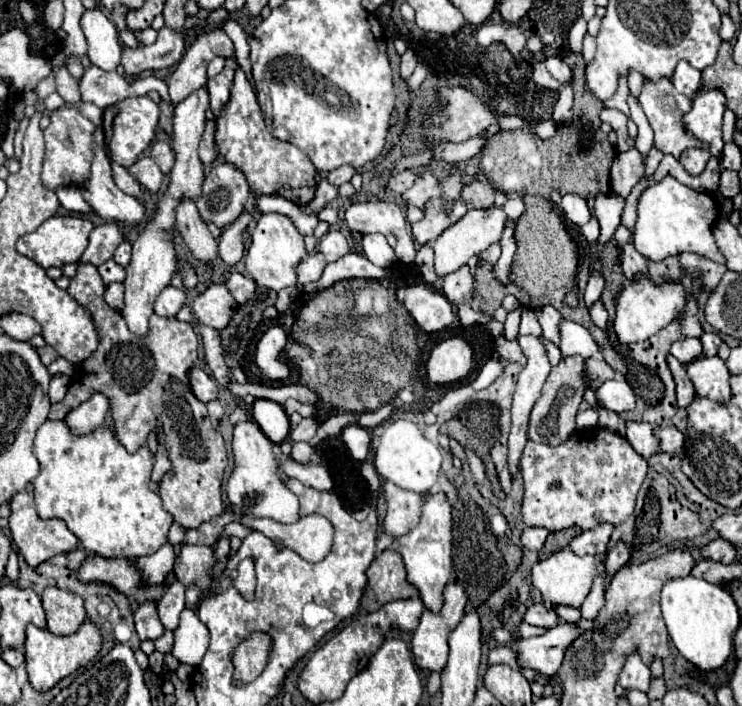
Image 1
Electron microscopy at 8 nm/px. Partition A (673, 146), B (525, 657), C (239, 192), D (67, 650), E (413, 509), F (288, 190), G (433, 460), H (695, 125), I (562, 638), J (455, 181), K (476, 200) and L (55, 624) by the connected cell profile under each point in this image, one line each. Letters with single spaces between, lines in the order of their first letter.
A
B I
C
D
E
F
G
H
J
K
L

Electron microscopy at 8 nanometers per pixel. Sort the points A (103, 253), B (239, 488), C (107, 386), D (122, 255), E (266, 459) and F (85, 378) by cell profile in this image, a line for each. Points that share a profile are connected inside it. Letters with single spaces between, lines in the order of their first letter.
A
B E
C F
D

